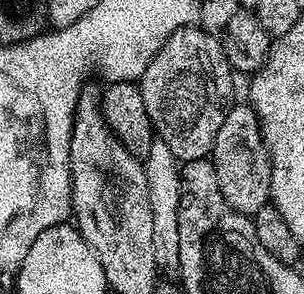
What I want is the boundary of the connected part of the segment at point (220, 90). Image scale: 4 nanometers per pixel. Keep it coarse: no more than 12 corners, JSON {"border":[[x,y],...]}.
{"border":[[175,31],[139,79],[181,164],[212,155],[235,102],[222,39]]}

